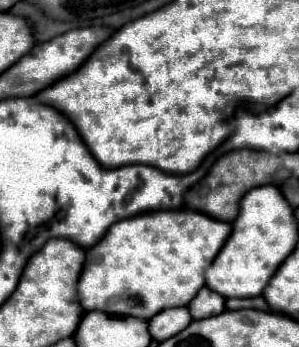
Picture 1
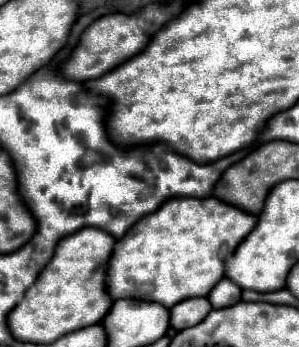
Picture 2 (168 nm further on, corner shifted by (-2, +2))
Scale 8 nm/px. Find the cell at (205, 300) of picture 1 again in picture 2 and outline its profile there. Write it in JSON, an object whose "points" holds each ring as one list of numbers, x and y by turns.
{"points":[[221,279,213,289,211,293,207,295,209,303,213,309,221,309,221,307,229,307,229,305,235,305,241,301,241,289,237,289,235,285,231,285,229,279]]}

